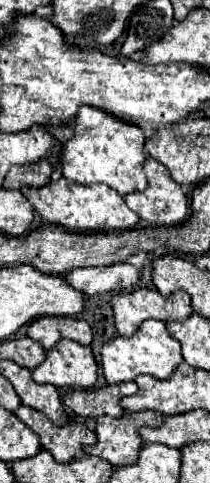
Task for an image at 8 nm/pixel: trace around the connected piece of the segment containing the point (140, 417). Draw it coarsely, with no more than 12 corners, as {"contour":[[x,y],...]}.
{"contour":[[159,411],[97,419],[87,455],[115,467],[133,465],[143,449],[141,427],[165,421]]}

